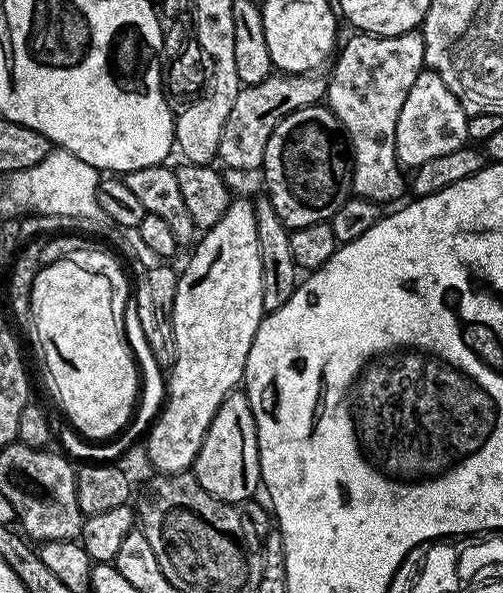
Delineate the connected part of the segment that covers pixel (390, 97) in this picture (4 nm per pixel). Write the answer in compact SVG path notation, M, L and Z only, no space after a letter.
M412 31L392 37L360 32L351 36L355 37L342 42L330 66L325 104L343 126L353 154L352 190L370 201L398 202L403 189L405 193L405 173L395 154L397 115L401 115L401 107L405 107L409 87L417 83L417 75L425 69L423 35L422 32Z

